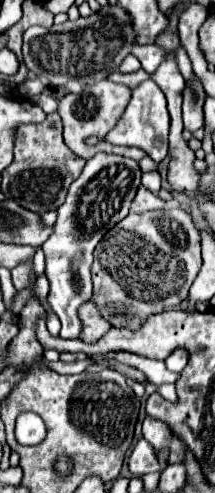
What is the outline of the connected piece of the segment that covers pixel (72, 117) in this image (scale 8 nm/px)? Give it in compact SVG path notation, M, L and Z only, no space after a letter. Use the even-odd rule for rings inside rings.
M102 80L102 82L94 84L94 86L86 86L82 90L82 94L66 94L60 100L58 114L62 116L62 122L64 122L64 142L68 144L68 148L72 152L76 152L84 160L94 158L98 152L122 154L122 156L132 158L132 160L142 160L146 156L146 152L142 152L140 148L134 148L134 146L114 146L114 144L110 144L110 142L104 140L106 134L118 124L118 120L120 120L122 112L126 110L130 98L130 88L122 86L122 84L108 82L108 80ZM90 136L96 136L98 138L98 144L96 146L88 146L86 144L86 138L90 138Z

